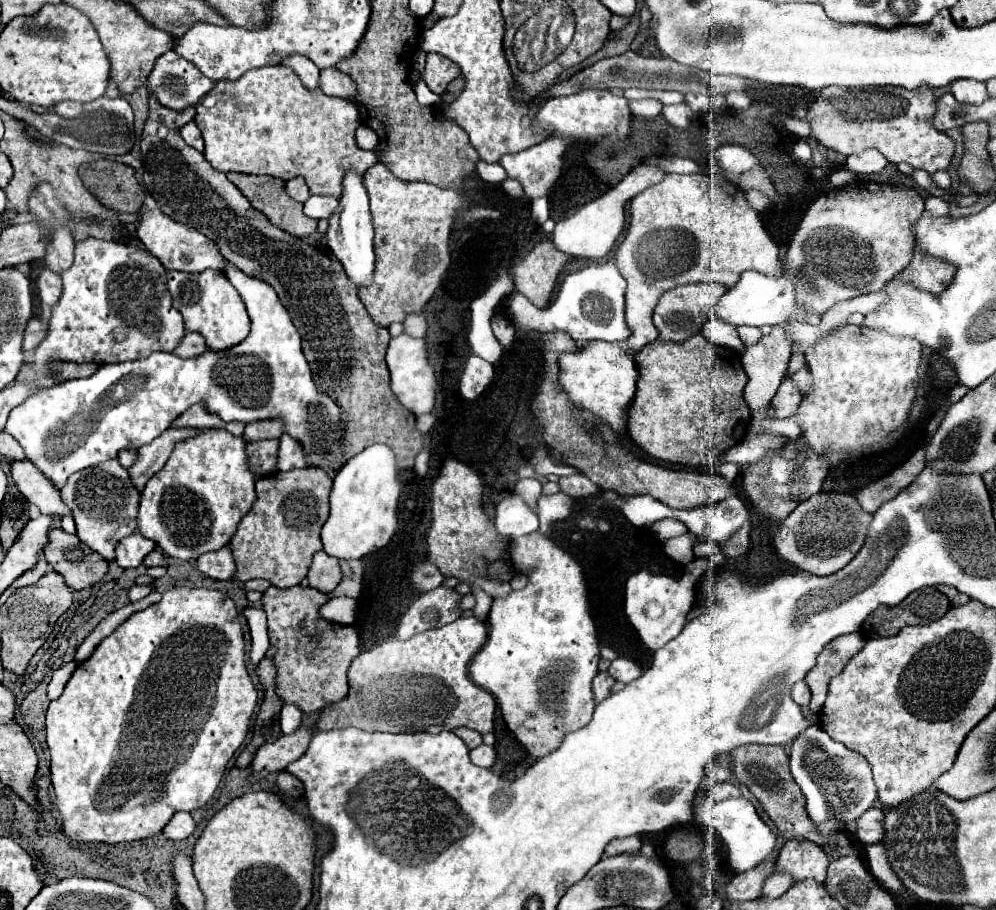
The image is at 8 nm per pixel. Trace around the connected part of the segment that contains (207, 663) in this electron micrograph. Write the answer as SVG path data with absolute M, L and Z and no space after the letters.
M174 587L174 589L170 589L170 591L166 591L166 593L162 595L162 601L160 601L160 603L150 605L148 609L144 609L144 611L140 611L140 613L134 613L134 615L132 615L130 619L126 619L110 637L106 637L106 639L96 647L96 651L92 653L90 659L86 659L84 663L80 663L80 665L76 667L76 671L74 671L72 679L68 681L64 693L62 693L56 701L50 701L50 707L48 707L48 713L46 713L46 739L48 739L50 763L52 763L52 765L50 765L50 771L52 771L52 787L54 787L54 793L56 793L56 807L58 807L60 817L62 817L62 829L64 829L64 833L66 833L70 839L78 841L78 843L82 843L82 841L102 841L102 843L136 841L136 839L144 839L144 837L150 837L150 835L162 831L164 825L170 821L170 817L172 817L176 811L194 811L194 809L204 807L204 805L212 799L214 791L218 789L220 779L222 779L224 769L226 769L226 763L228 763L228 761L232 759L232 755L238 751L238 747L242 745L242 741L244 741L244 737L246 737L246 733L248 733L250 715L252 715L252 711L254 711L256 699L258 699L258 693L256 693L256 689L254 689L254 685L252 685L250 675L246 673L244 637L242 637L242 627L240 627L240 621L238 621L238 611L236 611L234 601L232 601L226 593L214 591L214 589L202 589L202 587L200 587L200 589L198 589L198 587L194 587L194 589L190 589L190 587Z

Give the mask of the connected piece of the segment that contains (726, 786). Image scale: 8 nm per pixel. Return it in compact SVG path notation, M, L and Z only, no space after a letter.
M716 783L710 793L712 793L714 801L724 801L724 799L730 799L730 797L740 797L740 789L734 783Z

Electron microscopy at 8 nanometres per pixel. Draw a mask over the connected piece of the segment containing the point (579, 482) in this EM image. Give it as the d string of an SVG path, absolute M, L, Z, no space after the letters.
M576 473L572 477L560 477L558 485L560 485L560 491L570 497L586 497L598 491L598 487L582 473Z

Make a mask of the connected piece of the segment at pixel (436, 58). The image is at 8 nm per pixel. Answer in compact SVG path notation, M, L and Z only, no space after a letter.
M428 53L424 81L432 93L442 95L456 77L460 77L460 67L454 61L450 61L448 57L442 57L438 53Z

